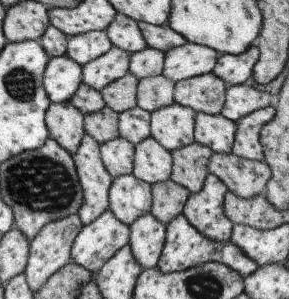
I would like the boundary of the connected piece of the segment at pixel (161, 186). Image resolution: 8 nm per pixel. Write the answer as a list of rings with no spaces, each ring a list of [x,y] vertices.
[[[168,179],[151,185],[153,202],[150,213],[165,226],[183,213],[183,207],[191,194],[188,188]]]

